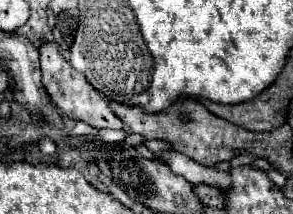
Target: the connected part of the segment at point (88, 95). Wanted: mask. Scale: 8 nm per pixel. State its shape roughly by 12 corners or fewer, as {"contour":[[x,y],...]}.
{"contour":[[42,40],[48,96],[70,118],[94,128],[124,124],[52,42]]}

